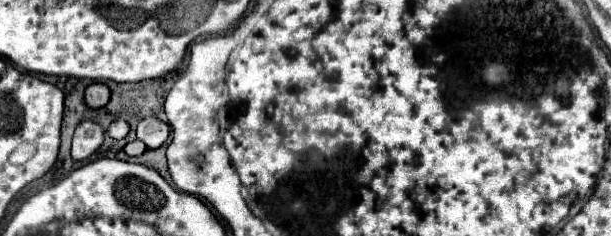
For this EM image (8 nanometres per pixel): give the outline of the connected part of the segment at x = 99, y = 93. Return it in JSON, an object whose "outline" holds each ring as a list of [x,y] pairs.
{"outline":[[[91,83],[85,89],[85,103],[91,109],[101,109],[109,103],[109,89],[103,83]]]}

